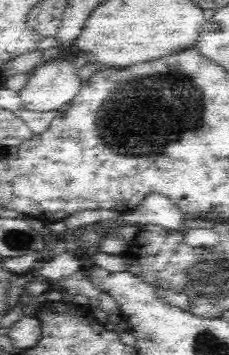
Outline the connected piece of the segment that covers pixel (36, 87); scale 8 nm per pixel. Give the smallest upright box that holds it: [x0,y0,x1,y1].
[20,58,82,112]

